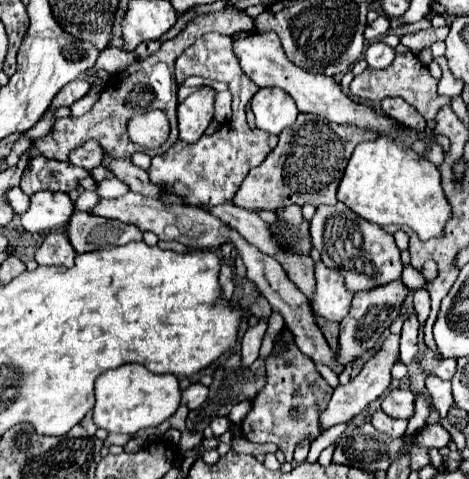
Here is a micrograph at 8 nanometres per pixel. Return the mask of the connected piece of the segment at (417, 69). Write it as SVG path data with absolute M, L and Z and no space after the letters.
M400 44L400 46L396 46L394 62L386 70L366 68L360 76L354 76L354 80L350 82L350 92L358 98L366 98L366 100L372 100L372 102L382 102L386 96L400 96L410 106L414 106L426 120L434 120L442 106L452 104L450 98L444 98L436 92L436 86L438 86L438 80L430 74L428 66L424 66L408 48L404 48Z

